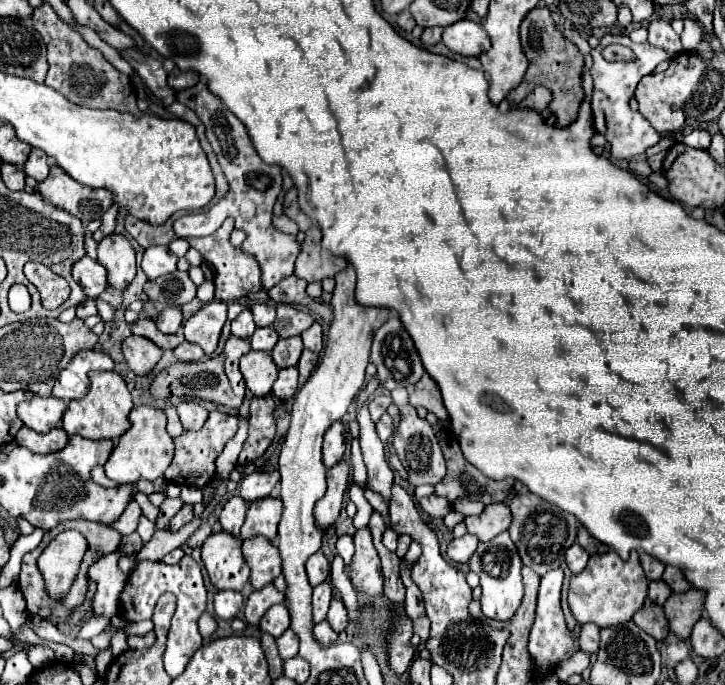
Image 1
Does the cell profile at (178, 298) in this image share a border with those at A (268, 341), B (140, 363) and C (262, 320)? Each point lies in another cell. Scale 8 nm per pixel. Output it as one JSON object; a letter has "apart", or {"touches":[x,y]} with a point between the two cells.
{"A":"apart","B":"apart","C":"apart"}

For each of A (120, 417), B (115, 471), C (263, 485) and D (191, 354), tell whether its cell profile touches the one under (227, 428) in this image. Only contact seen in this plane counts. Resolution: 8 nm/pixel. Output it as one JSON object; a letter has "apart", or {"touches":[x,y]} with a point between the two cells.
{"A":"apart","B":{"touches":[172,458]},"C":"apart","D":"apart"}

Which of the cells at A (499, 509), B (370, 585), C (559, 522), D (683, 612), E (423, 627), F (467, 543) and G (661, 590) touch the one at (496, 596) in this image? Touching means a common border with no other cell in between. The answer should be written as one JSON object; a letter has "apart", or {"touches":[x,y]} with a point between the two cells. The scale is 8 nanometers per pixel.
{"A":{"touches":[493,537]},"B":"apart","C":{"touches":[515,546]},"D":"apart","E":"apart","F":{"touches":[473,552]},"G":"apart"}

